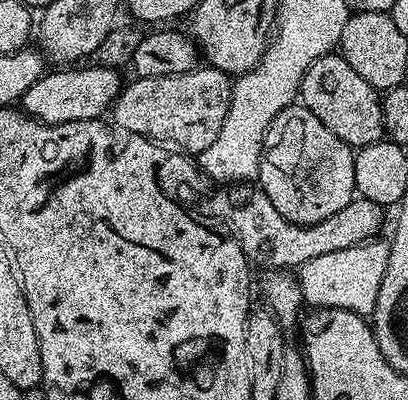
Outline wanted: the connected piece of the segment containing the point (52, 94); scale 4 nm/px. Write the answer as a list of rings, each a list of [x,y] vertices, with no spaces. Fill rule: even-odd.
[[[99,63],[89,64],[89,69],[84,67],[60,67],[52,73],[45,72],[26,91],[22,98],[23,112],[37,121],[46,125],[70,123],[71,121],[95,121],[105,116],[106,110],[115,101],[122,88],[122,80],[115,68]]]

